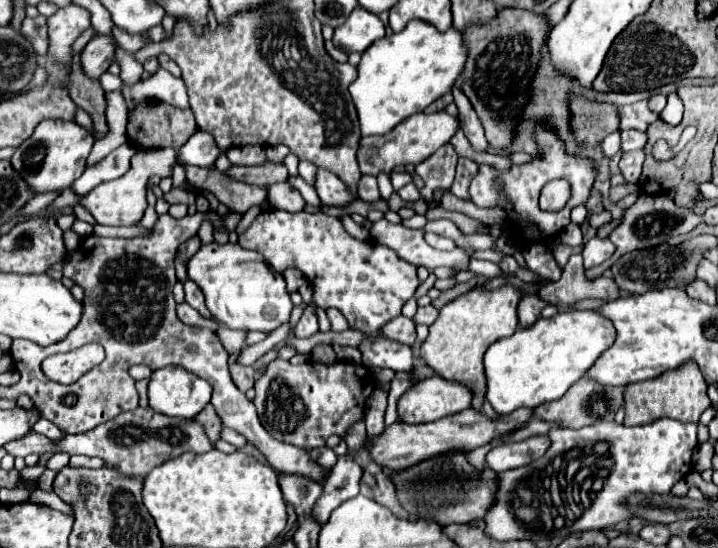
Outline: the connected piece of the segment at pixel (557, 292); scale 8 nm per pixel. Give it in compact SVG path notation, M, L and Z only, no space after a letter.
M571 255L569 263L563 269L563 275L555 283L547 283L539 291L539 299L557 307L559 311L575 311L575 305L583 299L603 299L615 301L619 297L627 297L623 289L615 283L613 277L601 275L597 279L589 279L583 267L583 255Z

